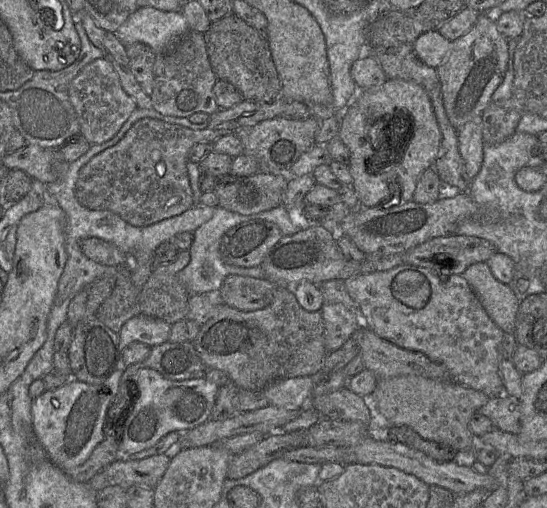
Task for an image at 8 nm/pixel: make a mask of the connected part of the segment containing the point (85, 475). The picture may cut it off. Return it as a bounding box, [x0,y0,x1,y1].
[63,414,123,482]

